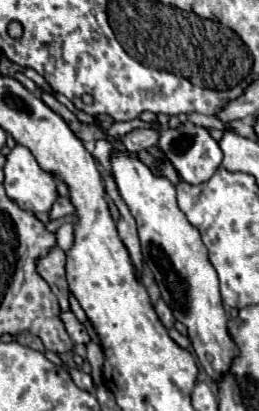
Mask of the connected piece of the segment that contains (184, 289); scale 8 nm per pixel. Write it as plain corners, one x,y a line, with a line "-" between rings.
116,151
112,169
118,191
136,219
142,255
156,277
162,299
168,303
174,317
186,325
200,365
218,385
230,371
232,361
238,357
238,347
228,333
228,317
220,297
218,275
208,259
208,251
200,239
200,233
178,209
174,185
164,177
152,175
134,153
122,155

